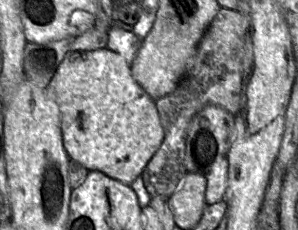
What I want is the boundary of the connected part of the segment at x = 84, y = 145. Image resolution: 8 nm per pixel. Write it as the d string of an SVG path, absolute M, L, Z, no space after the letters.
M108 47L69 53L46 92L59 107L63 145L70 160L125 184L142 176L163 142L164 130L155 101L135 81L130 64L120 54Z

